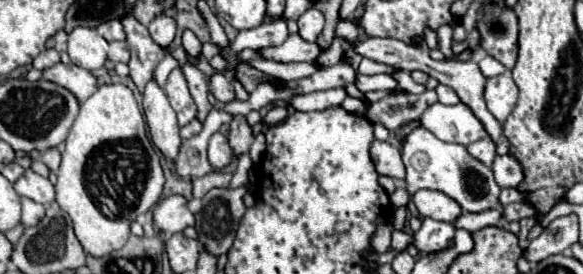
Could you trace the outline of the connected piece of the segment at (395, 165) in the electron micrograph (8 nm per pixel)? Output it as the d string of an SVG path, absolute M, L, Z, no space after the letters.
M373 141L371 159L373 159L379 175L387 175L387 177L401 179L401 181L405 179L405 165L401 161L401 153L399 153L399 149L391 147L389 143Z

